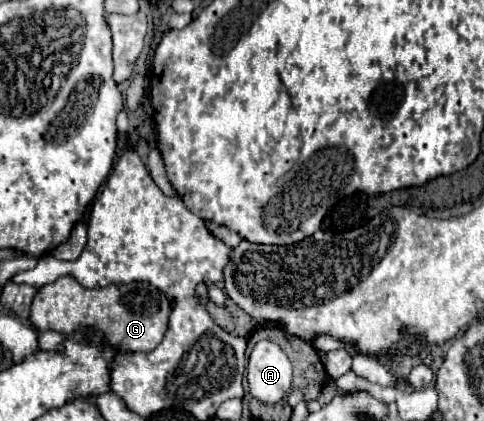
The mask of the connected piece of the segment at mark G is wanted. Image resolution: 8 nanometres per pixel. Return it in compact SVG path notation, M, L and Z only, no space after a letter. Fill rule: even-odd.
M61 276L53 284L39 288L33 306L31 322L39 332L55 330L73 334L77 330L103 330L111 344L127 352L153 350L165 336L169 326L171 302L165 292L147 282L111 284L105 288L83 288L73 276Z

